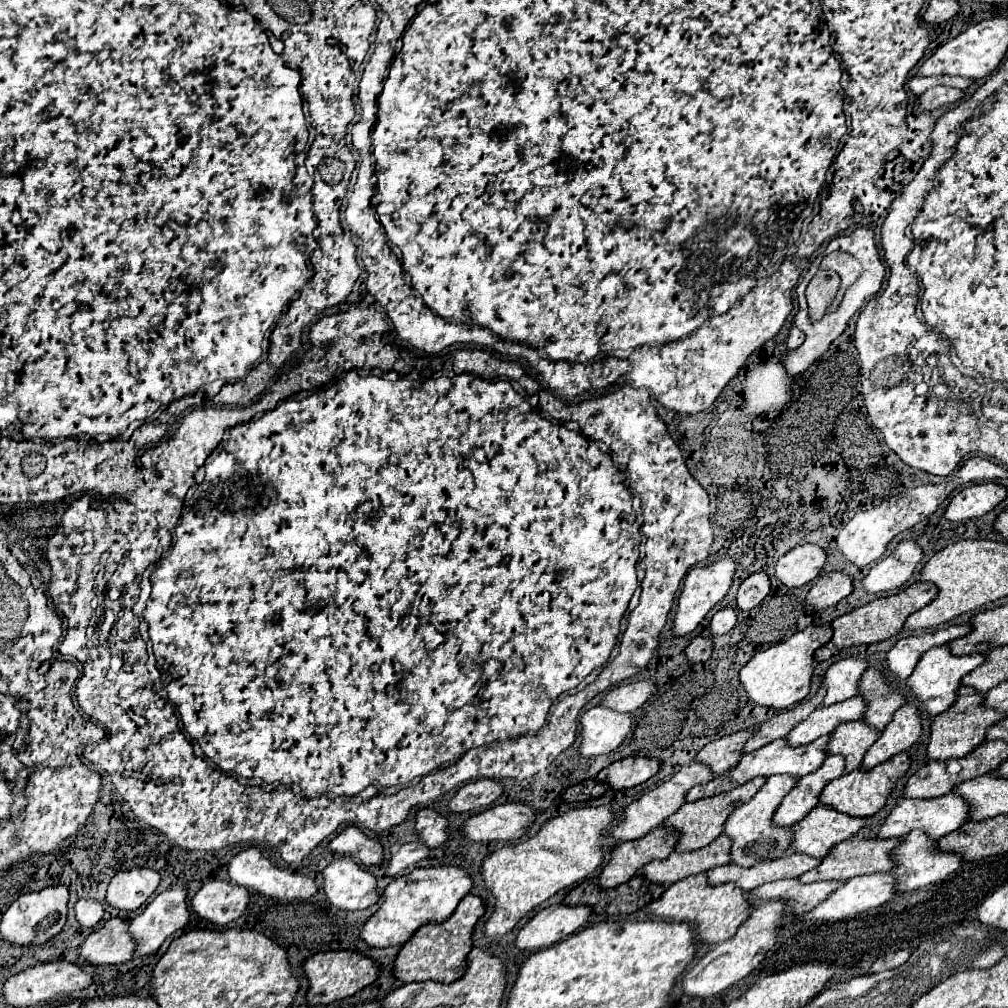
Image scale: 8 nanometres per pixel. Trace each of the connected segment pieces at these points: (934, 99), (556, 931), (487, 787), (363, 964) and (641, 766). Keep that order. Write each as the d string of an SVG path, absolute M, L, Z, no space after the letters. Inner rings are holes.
M930 87L928 91L924 91L920 95L920 105L922 105L922 109L932 111L942 105L950 105L962 97L964 97L964 93L954 87Z
M550 905L540 909L526 925L518 931L514 945L520 951L536 951L550 947L574 931L578 931L590 917L588 907L568 907L568 905Z
M478 779L470 781L464 787L456 791L456 795L448 801L448 811L464 813L474 809L486 809L502 795L502 787L496 781L490 779Z
M354 951L316 953L302 963L302 971L308 979L308 991L306 991L308 1005L324 1005L324 1003L332 1003L332 1001L350 997L356 991L370 985L372 981L376 981L376 975L378 975L378 967L374 965L374 961L364 955L358 955Z
M626 757L626 759L614 761L606 769L602 769L596 775L596 779L602 779L602 783L614 791L620 791L620 789L628 789L628 787L644 783L658 771L658 767L660 767L660 763L654 759Z

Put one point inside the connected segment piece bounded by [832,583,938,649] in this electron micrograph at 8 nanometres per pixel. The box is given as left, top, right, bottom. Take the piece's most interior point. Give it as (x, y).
(882, 618)

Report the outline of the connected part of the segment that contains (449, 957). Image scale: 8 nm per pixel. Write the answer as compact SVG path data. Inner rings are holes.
M466 895L456 911L442 923L426 923L418 927L418 931L402 945L394 959L394 971L392 977L400 979L402 983L414 983L414 981L438 981L438 983L452 983L454 979L462 977L466 971L466 955L472 949L470 933L476 921L484 913L484 901L474 895Z

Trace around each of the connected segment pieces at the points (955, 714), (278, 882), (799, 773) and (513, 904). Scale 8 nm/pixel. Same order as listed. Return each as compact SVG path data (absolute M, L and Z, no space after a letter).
M962 685L956 693L956 701L954 705L950 705L950 709L946 709L944 713L936 715L936 719L932 719L930 725L930 741L928 741L928 749L926 749L926 759L934 759L934 761L942 761L942 759L952 759L952 757L964 757L968 755L974 747L978 747L978 743L984 741L984 731L986 727L998 723L1000 719L1004 719L1002 713L994 711L994 709L986 709L982 707L982 693L976 693L972 687Z
M250 847L250 849L244 849L238 855L234 855L230 859L230 865L228 865L228 877L230 877L232 883L242 885L242 887L246 887L250 891L258 891L258 893L268 895L272 899L286 899L286 901L308 899L308 897L312 897L318 891L316 883L310 877L300 875L300 873L282 871L282 869L274 867L270 863L270 859L266 859L258 847Z
M828 735L808 743L808 745L802 745L802 747L788 747L784 739L778 739L762 749L756 749L754 753L746 753L740 757L736 769L730 769L730 773L722 773L714 779L710 779L706 785L696 785L694 789L690 789L690 793L686 795L686 801L698 801L702 797L712 797L712 795L718 795L718 793L724 793L724 791L730 791L754 777L770 777L770 775L792 775L792 777L804 777L812 771L816 771L822 761L826 759L826 753L824 753L824 747L828 743Z
M608 805L580 807L564 815L548 819L534 837L516 845L502 847L482 861L482 879L494 895L496 905L492 917L484 923L484 935L496 937L514 929L514 925L544 903L554 893L588 877L602 863L600 833L614 819Z

